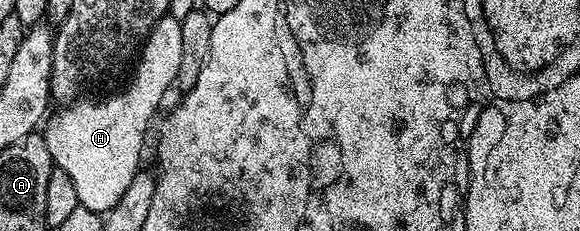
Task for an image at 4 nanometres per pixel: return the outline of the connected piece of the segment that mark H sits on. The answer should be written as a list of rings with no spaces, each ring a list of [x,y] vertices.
[[[167,16],[152,28],[152,32],[137,55],[138,67],[134,79],[126,90],[106,98],[103,102],[82,102],[75,100],[63,105],[54,119],[44,126],[44,137],[48,152],[57,169],[68,172],[76,188],[78,205],[92,212],[105,215],[128,192],[128,184],[140,173],[142,149],[146,146],[146,133],[158,105],[166,93],[177,83],[180,72],[181,51],[180,21]]]

